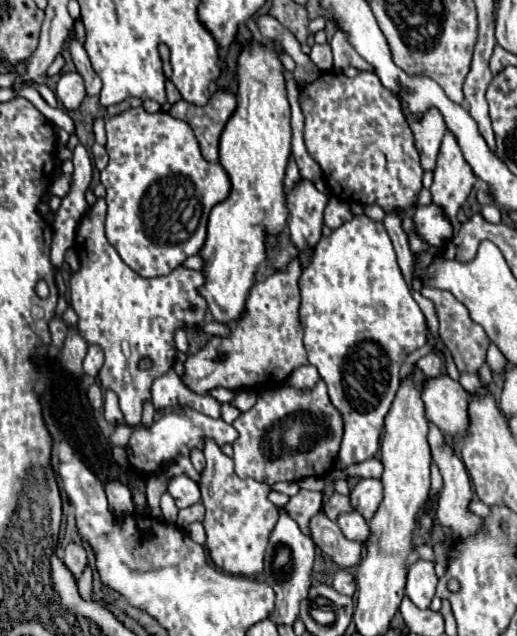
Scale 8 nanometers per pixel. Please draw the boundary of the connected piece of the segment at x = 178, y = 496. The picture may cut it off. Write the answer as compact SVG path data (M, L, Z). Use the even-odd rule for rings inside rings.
M186 475L172 477L170 485L168 485L168 493L174 497L178 509L186 509L186 507L190 507L190 505L200 501L200 487L198 487L198 483L192 481Z

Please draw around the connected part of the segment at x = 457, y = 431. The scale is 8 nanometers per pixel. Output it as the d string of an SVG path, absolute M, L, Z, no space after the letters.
M448 375L428 377L420 389L420 397L430 423L452 439L464 437L464 425L468 425L468 393L460 389L458 381Z

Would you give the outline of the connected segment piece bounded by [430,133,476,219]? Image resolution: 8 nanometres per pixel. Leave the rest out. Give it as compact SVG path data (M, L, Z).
M446 133L438 153L438 167L434 171L434 183L430 187L432 203L442 209L442 213L452 219L472 191L476 177L464 161L460 147L452 133Z

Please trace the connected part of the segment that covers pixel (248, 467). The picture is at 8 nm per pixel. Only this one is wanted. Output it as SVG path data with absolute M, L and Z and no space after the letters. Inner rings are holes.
M320 379L314 389L292 389L292 387L276 387L276 389L266 389L258 393L256 405L242 413L234 423L234 429L238 431L238 439L234 441L234 465L236 465L236 475L246 479L254 479L260 483L274 485L276 481L300 481L304 477L324 477L330 473L330 469L336 463L336 453L340 449L342 441L342 415L340 411L332 405L328 399L326 383Z

